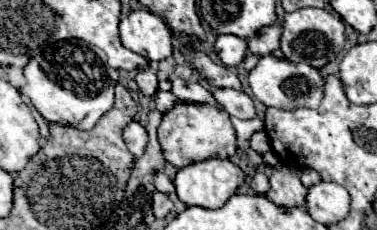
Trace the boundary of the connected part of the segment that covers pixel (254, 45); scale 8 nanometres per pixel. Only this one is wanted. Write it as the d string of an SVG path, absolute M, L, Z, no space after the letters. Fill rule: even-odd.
M278 25L264 27L264 29L260 29L260 33L256 37L248 39L248 51L258 57L270 55L280 49L280 35L282 35L282 29Z

